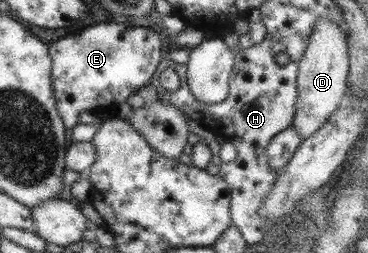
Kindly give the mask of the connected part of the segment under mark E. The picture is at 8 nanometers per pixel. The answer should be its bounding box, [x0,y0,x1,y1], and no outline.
[48,21,165,131]

